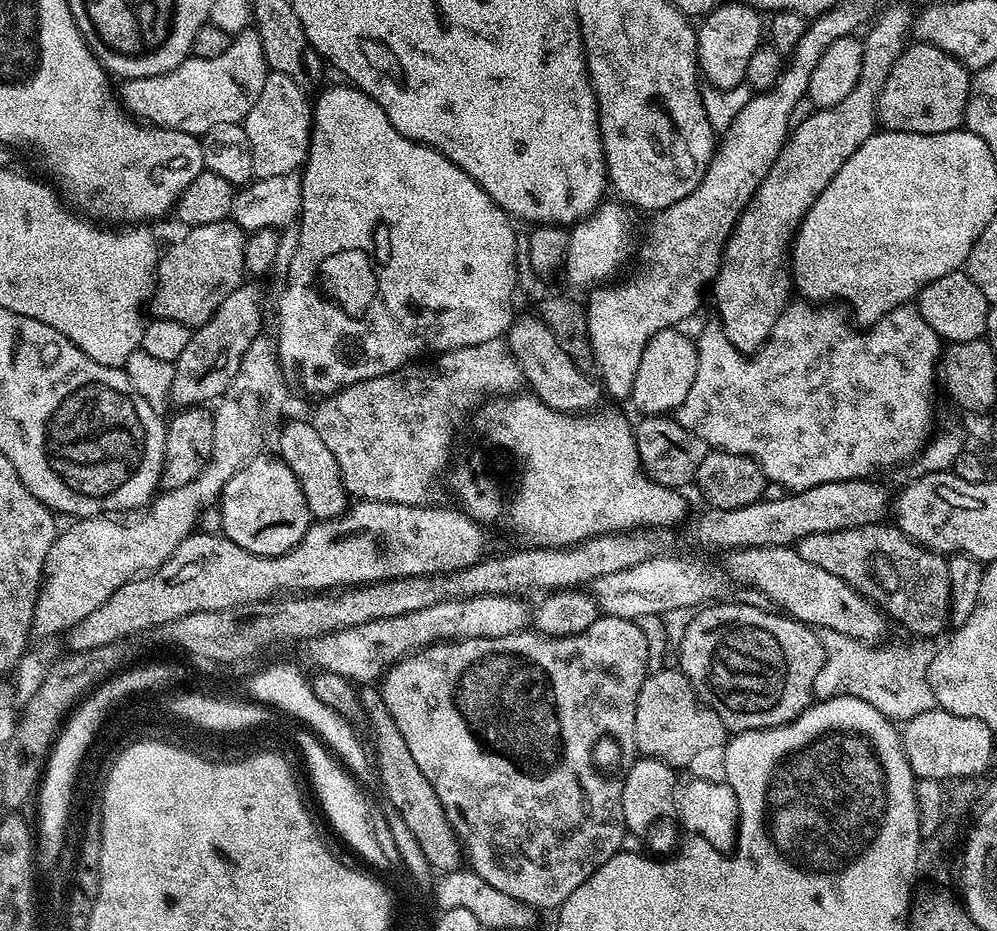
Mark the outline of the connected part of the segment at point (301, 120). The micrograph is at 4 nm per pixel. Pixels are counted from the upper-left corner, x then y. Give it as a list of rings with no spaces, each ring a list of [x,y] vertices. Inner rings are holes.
[[[269,71],[266,86],[258,94],[258,102],[250,106],[242,123],[246,138],[250,138],[250,154],[254,158],[253,177],[278,178],[278,174],[296,172],[308,158],[308,144],[312,141],[312,110],[309,93],[286,78],[286,74]]]

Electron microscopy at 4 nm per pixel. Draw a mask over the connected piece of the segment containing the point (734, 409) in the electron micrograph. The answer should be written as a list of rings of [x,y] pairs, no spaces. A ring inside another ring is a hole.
[[[812,302],[789,303],[784,312],[778,318],[770,338],[766,341],[760,351],[745,355],[739,352],[726,338],[724,325],[719,319],[712,318],[712,321],[701,330],[698,335],[698,347],[700,349],[700,361],[698,362],[698,374],[694,378],[694,386],[690,386],[690,394],[686,394],[686,402],[678,406],[674,418],[686,430],[698,434],[708,443],[709,449],[729,452],[730,454],[742,454],[758,462],[758,466],[764,471],[765,481],[780,484],[789,493],[805,492],[819,484],[826,482],[838,482],[839,480],[859,480],[871,477],[871,472],[879,468],[889,470],[896,465],[907,464],[909,460],[915,459],[920,452],[924,451],[929,441],[933,439],[932,433],[932,391],[938,388],[938,365],[942,355],[942,341],[940,336],[922,318],[919,307],[909,302],[890,310],[876,324],[871,325],[867,330],[857,330],[851,323],[844,321],[844,316],[836,306],[817,306]]]

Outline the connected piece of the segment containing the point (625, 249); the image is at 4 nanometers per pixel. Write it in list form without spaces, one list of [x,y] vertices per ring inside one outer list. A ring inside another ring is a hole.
[[[620,202],[608,203],[601,203],[592,215],[587,216],[568,232],[568,249],[564,255],[562,276],[568,279],[568,284],[572,288],[591,289],[593,286],[611,281],[611,276],[627,262],[628,255],[631,252],[633,255],[632,220],[628,217],[629,209]]]

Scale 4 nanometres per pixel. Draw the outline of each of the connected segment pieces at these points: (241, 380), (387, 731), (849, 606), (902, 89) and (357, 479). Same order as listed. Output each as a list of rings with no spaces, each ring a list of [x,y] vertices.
[[[268,334],[254,338],[242,358],[242,366],[238,366],[238,374],[234,374],[234,382],[230,382],[215,401],[214,446],[202,474],[198,474],[194,482],[186,482],[186,486],[161,491],[147,508],[131,518],[86,516],[69,523],[72,525],[57,535],[50,546],[50,554],[46,554],[44,580],[34,606],[32,632],[35,639],[36,636],[40,640],[63,637],[69,628],[82,622],[86,614],[98,610],[114,590],[162,566],[182,541],[197,531],[204,512],[219,501],[226,482],[230,482],[242,466],[261,455],[270,444],[270,438],[277,435],[278,420],[288,400],[287,386],[276,356],[275,339]]]
[[[361,687],[358,695],[363,719],[368,719],[368,728],[372,731],[370,748],[374,753],[374,768],[389,800],[387,803],[400,812],[406,829],[416,838],[426,860],[435,871],[445,874],[461,869],[464,859],[459,837],[446,818],[441,800],[437,798],[430,782],[426,782],[422,770],[418,770],[418,764],[410,755],[402,732],[398,730],[398,726],[394,726],[394,718],[390,718],[390,710],[386,710],[379,687]]]
[[[766,546],[765,548],[745,548],[727,553],[724,568],[737,580],[740,586],[755,589],[761,597],[773,600],[781,613],[794,620],[800,620],[816,630],[834,630],[862,643],[879,645],[888,632],[890,621],[876,605],[855,592],[838,574],[806,562],[795,547]]]
[[[923,42],[909,43],[894,62],[886,86],[878,98],[876,115],[889,132],[914,134],[942,134],[957,131],[964,124],[964,111],[972,85],[969,69],[961,60],[954,59],[946,50]]]
[[[503,339],[478,342],[478,346],[462,346],[449,352],[441,352],[429,360],[432,360],[429,364],[409,362],[390,374],[354,382],[338,390],[333,396],[323,397],[317,403],[320,405],[310,415],[310,422],[314,430],[318,430],[322,442],[326,442],[330,454],[334,454],[349,497],[357,501],[394,502],[406,506],[427,505],[428,496],[435,494],[436,483],[439,480],[441,483],[449,467],[452,404],[472,404],[475,400],[516,394],[525,383],[524,372]]]

